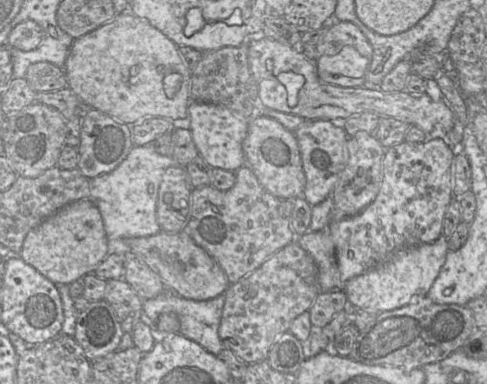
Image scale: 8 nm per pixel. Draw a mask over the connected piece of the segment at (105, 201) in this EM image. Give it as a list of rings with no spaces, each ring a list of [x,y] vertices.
[[[133,146],[127,157],[111,172],[90,179],[90,197],[98,207],[108,241],[146,237],[159,233],[156,218],[158,191],[171,159],[150,146]]]

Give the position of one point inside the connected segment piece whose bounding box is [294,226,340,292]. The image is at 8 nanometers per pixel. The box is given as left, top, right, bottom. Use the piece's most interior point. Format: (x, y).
(319, 245)

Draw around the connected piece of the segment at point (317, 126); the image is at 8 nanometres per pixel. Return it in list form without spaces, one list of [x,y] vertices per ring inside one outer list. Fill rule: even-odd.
[[[305,120],[294,132],[298,142],[302,166],[306,177],[306,185],[301,197],[313,207],[323,202],[331,195],[339,176],[347,162],[347,139],[348,136],[343,128],[335,126],[330,120]]]

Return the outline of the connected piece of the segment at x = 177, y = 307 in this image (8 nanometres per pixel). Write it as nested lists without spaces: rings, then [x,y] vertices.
[[[167,288],[158,296],[143,300],[143,317],[141,321],[151,326],[156,323],[161,314],[167,312],[175,313],[180,322],[179,333],[217,356],[224,349],[218,335],[224,303],[224,295],[209,300],[196,301],[181,297]]]

